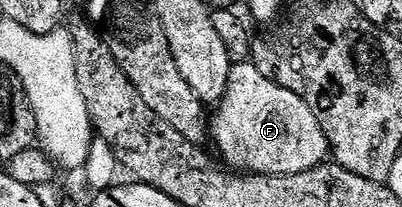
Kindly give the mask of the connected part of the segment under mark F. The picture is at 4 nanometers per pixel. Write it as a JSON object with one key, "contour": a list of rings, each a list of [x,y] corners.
{"contour":[[[251,61],[232,64],[226,93],[210,115],[210,139],[229,168],[254,175],[306,173],[330,155],[328,138],[310,105],[290,89],[270,81]]]}

